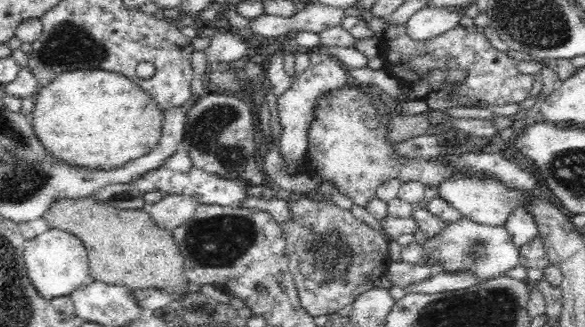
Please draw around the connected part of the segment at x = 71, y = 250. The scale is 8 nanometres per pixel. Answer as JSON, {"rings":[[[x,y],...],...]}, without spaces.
{"rings":[[[48,229],[26,240],[24,250],[23,261],[31,284],[46,299],[70,296],[74,290],[91,282],[88,251],[82,241],[68,231]]]}

